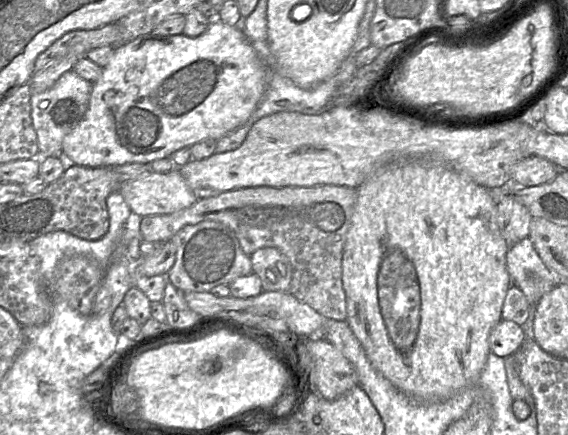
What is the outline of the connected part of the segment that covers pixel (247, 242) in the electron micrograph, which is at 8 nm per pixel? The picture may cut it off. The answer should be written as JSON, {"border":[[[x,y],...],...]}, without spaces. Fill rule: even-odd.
{"border":[[[338,185],[234,189],[213,197],[198,199],[192,206],[172,214],[143,217],[139,222],[139,236],[142,241],[166,242],[185,226],[203,221],[220,223],[234,232],[242,250],[248,256],[263,247],[278,249],[289,259],[292,267],[289,293],[327,319],[344,321],[347,318],[347,306],[342,285],[342,256],[356,200],[356,188]]]}

